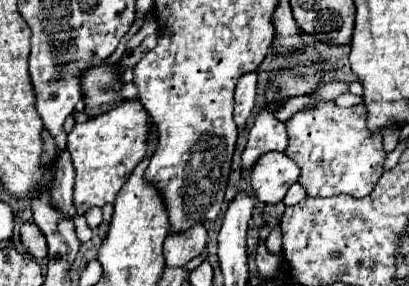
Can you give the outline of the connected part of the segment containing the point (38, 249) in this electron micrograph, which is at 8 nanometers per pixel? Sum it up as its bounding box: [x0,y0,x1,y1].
[21,222,47,258]

